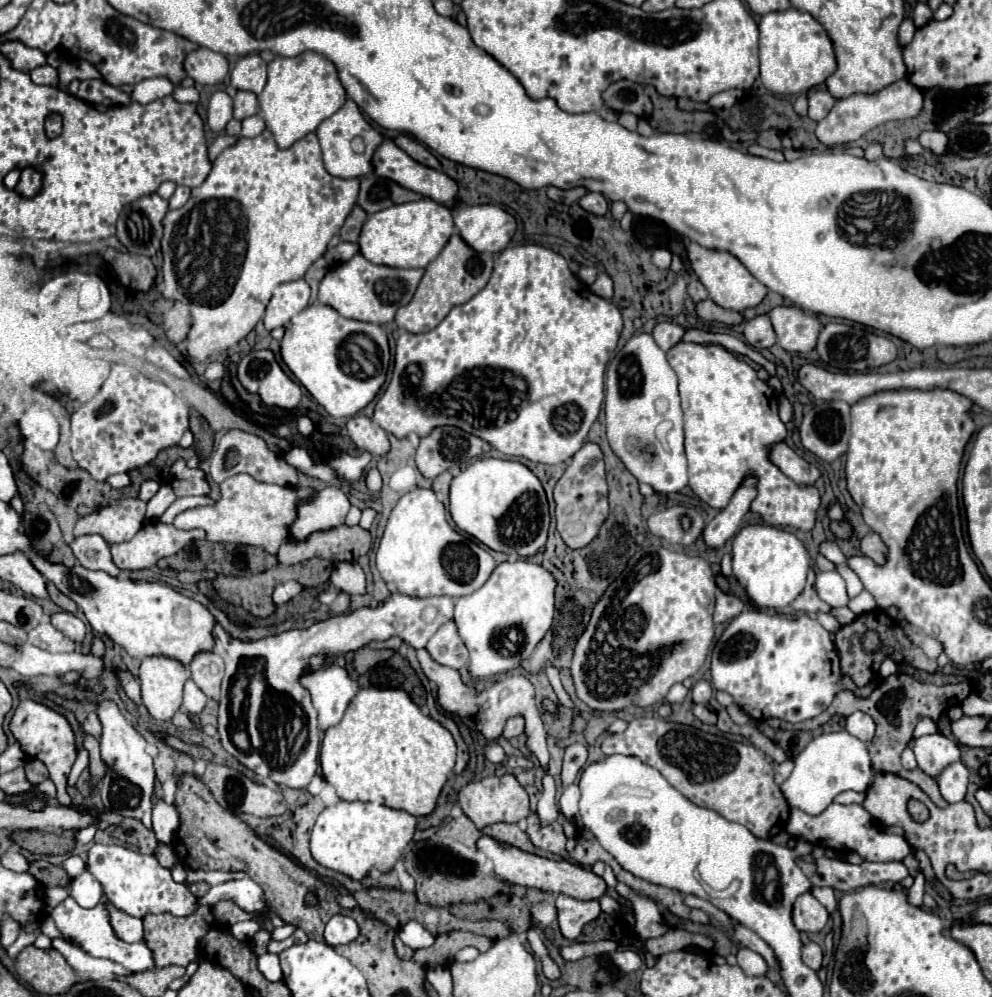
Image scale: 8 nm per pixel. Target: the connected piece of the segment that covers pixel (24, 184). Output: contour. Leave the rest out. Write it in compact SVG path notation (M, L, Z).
M28 168L22 172L20 176L20 182L16 186L16 192L20 192L22 196L32 196L40 190L40 172Z

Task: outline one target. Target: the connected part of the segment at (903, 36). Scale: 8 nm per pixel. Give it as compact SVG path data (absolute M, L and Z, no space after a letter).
M906 18L902 24L900 24L900 30L898 30L898 42L900 46L908 46L912 42L912 36L914 36L916 28L914 28L914 22L910 18Z

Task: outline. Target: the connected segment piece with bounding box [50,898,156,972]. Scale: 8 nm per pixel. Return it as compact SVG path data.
M66 898L66 900L62 900L62 902L52 910L50 916L52 916L52 920L56 922L58 930L60 930L66 938L70 938L78 948L82 948L86 954L96 956L96 958L108 958L108 960L112 960L112 962L118 962L118 964L122 964L124 968L128 968L130 972L152 972L152 970L156 970L154 956L152 956L152 952L148 950L146 944L142 944L142 942L138 942L138 944L126 944L126 942L122 942L122 940L114 934L114 930L112 930L112 926L110 926L110 920L108 920L108 912L106 912L104 900L102 900L96 908L86 910L86 908L80 908L74 898Z

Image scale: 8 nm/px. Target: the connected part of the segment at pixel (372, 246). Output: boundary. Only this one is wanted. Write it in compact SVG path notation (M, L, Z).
M430 198L418 202L406 202L370 214L360 232L360 254L372 264L384 264L392 268L426 268L436 254L444 248L448 238L454 234L452 212L444 204Z

